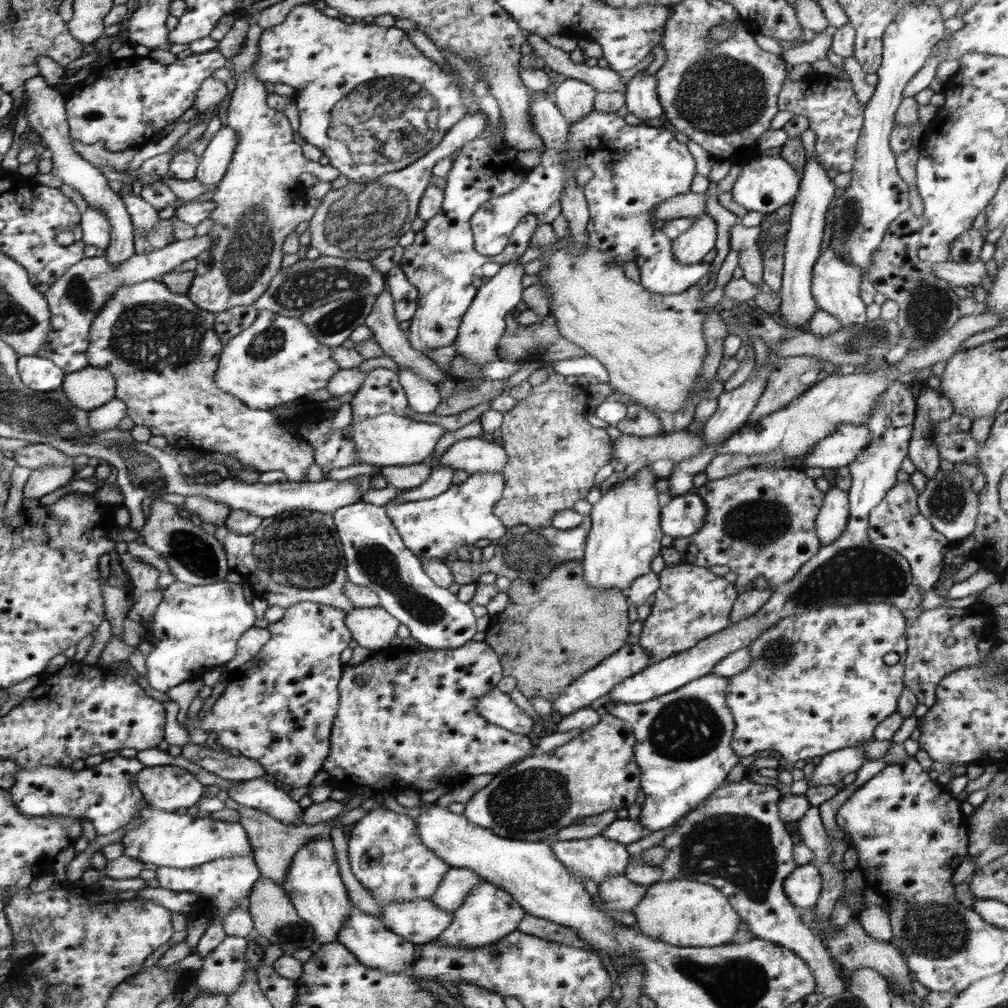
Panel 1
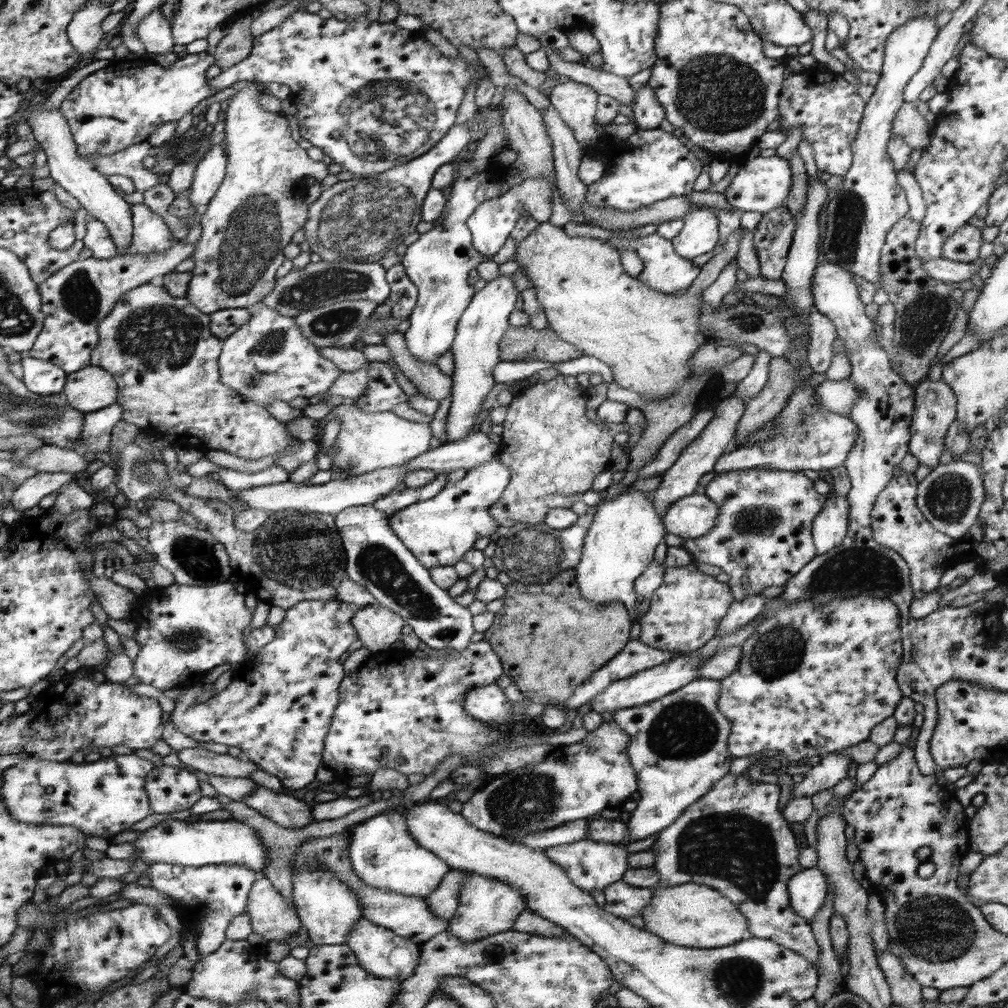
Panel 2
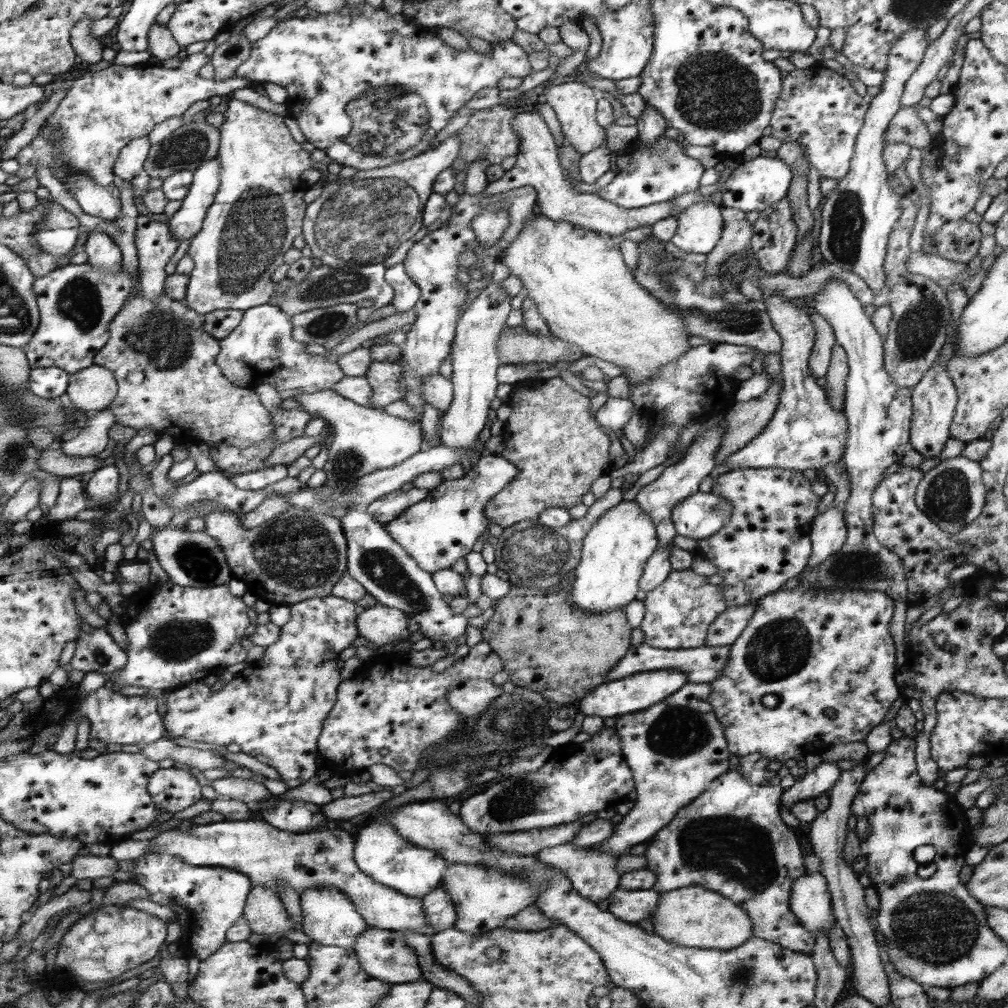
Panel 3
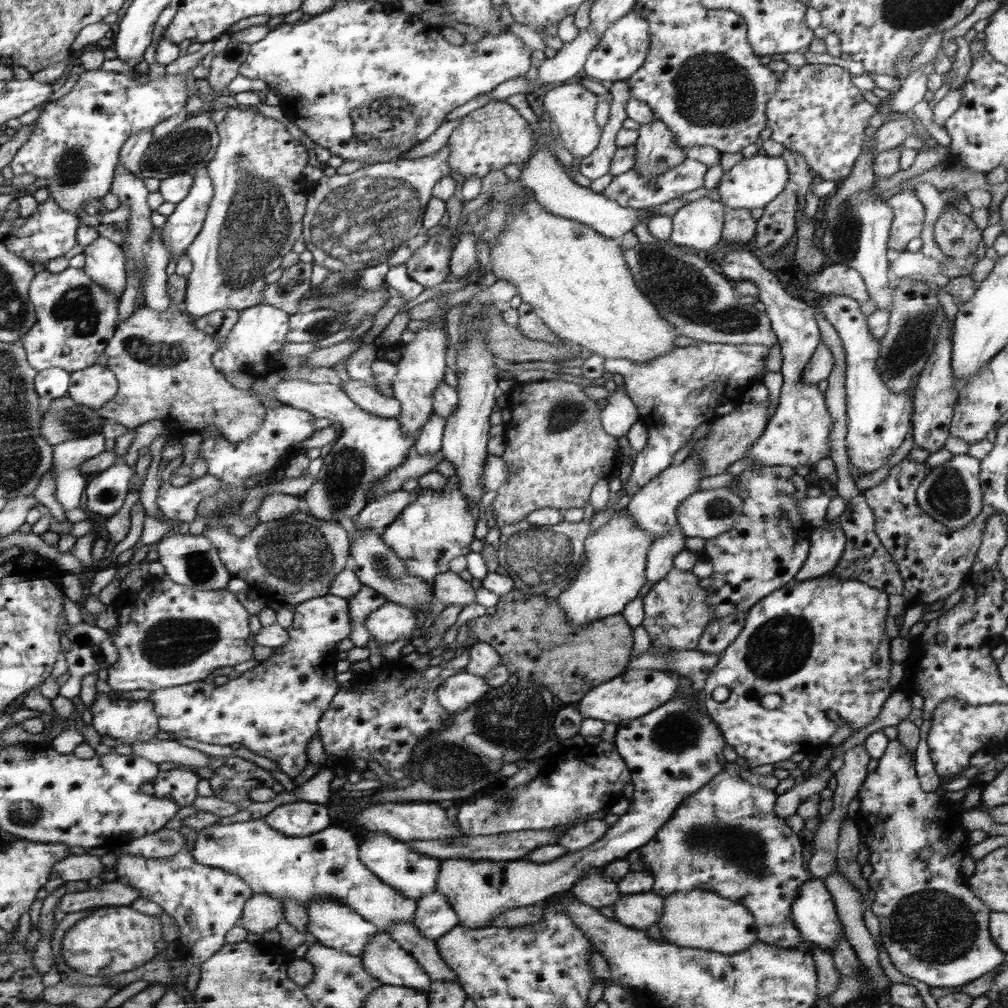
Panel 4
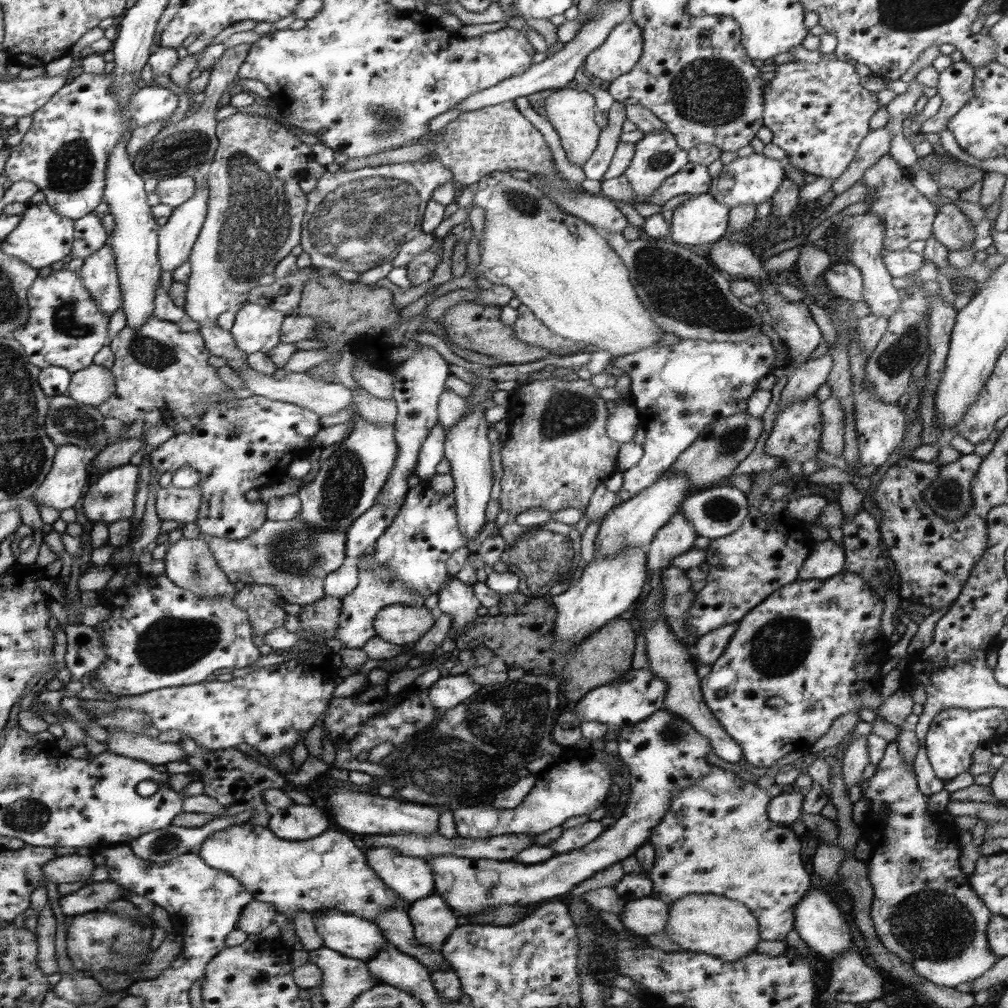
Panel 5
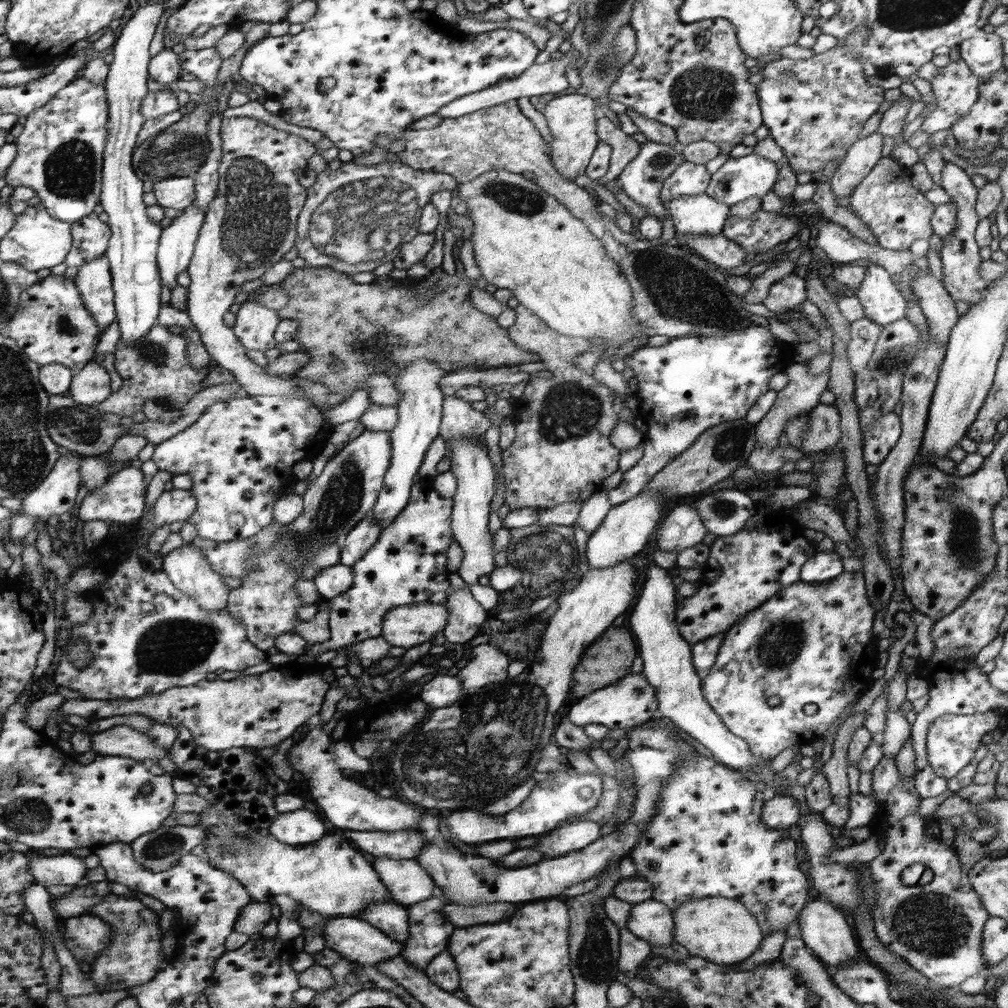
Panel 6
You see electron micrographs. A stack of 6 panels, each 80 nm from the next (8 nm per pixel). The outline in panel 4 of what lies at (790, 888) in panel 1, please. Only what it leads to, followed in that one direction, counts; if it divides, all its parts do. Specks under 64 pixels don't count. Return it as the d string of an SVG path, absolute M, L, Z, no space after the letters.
M810 879L800 885L798 897L792 902L791 916L800 934L812 944L812 948L831 950L838 937L844 937L841 920L838 919L832 896L822 880Z

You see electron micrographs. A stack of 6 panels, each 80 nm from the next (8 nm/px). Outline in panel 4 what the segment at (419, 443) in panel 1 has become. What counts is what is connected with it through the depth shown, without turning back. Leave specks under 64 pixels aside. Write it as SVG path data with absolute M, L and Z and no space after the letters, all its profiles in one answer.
M291 379L279 382L273 392L274 398L282 404L304 409L320 420L330 419L340 431L333 448L323 458L324 464L316 482L300 498L309 516L339 522L350 533L355 524L354 518L371 501L374 484L382 475L386 476L387 472L405 462L412 454L417 439L404 436L398 419L364 412L350 400L340 385L312 384Z

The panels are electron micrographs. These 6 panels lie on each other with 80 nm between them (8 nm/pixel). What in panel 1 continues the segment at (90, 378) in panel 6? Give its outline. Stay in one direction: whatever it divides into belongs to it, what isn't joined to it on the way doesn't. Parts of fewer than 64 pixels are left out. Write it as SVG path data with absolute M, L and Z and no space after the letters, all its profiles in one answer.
M87 367L71 372L65 376L61 390L72 404L88 412L117 398L116 378L104 368Z

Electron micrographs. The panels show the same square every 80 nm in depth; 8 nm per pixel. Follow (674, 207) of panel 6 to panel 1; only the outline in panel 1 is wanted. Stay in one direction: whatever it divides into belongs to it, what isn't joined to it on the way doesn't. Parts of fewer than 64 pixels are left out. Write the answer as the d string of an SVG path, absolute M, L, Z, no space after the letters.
M708 213L694 216L691 227L672 241L674 258L684 265L703 264L702 258L715 248L716 228Z

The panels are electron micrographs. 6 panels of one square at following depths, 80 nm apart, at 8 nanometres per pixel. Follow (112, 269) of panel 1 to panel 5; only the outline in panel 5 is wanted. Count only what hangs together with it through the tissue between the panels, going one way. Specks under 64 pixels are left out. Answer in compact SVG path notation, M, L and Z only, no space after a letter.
M62 268L48 276L38 275L28 290L29 320L11 337L21 343L29 361L42 370L60 366L70 371L82 371L94 364L94 356L111 341L108 337L110 317L99 307L85 287L79 272Z

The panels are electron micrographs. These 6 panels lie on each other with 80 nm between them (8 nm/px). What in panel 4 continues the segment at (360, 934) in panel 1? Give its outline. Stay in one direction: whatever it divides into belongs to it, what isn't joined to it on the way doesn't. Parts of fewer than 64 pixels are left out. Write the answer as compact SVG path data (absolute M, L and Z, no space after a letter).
M384 930L378 931L377 934L373 936L373 939L367 942L360 957L365 969L368 970L373 977L376 977L378 981L381 981L383 985L396 988L422 989L425 993L428 993L427 998L429 998L429 988L433 984L429 974L422 970L417 959L412 956L411 952L407 951L398 940L394 940L394 938L390 936L390 933Z

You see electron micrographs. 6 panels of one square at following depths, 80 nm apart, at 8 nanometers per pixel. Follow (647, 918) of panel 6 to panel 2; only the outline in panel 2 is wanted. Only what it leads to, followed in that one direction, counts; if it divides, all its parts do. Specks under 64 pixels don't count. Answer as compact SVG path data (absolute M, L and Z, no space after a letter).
M624 881L610 883L603 893L606 895L604 910L623 919L640 916L654 896L652 888L638 888Z

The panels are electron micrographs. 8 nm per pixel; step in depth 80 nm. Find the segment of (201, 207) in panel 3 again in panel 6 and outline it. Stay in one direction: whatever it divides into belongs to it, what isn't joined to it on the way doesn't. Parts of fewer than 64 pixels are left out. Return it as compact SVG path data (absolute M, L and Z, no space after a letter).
M194 202L162 230L157 263L160 265L162 284L168 288L177 285L178 274L187 270L192 262L204 222L205 212Z

